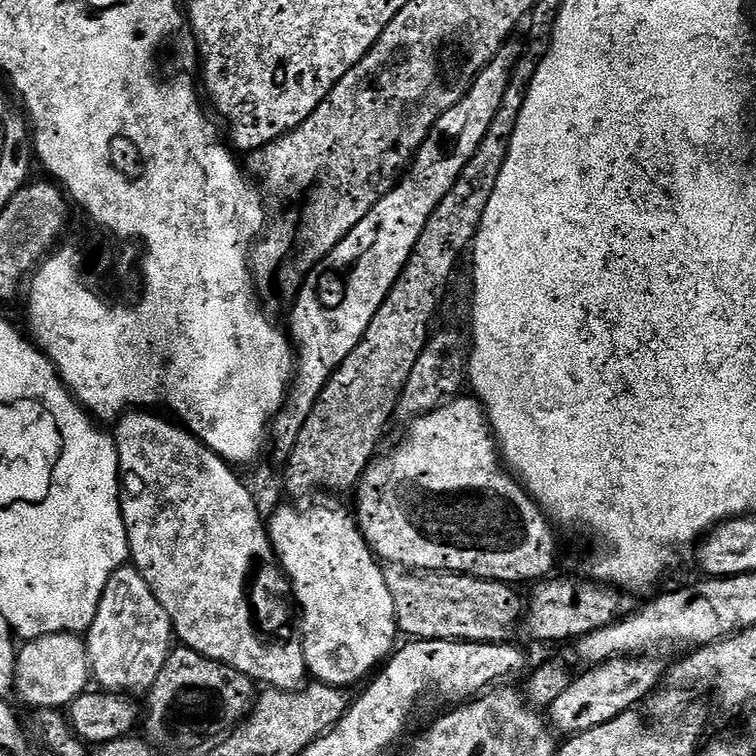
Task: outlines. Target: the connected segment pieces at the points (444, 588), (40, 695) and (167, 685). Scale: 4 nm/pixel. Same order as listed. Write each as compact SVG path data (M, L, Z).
M384 568L390 598L394 598L396 626L413 640L462 640L469 644L503 644L513 639L522 624L526 607L510 584L461 576L458 572L418 572L406 568Z
M77 633L46 634L27 641L16 658L15 695L21 696L32 710L41 708L67 709L84 692L89 691L93 679L88 645Z
M176 646L168 653L166 662L162 666L162 674L158 674L154 686L147 693L148 708L146 704L146 715L142 720L142 728L144 724L145 730L148 731L147 739L161 753L192 752L195 748L200 747L203 749L209 742L223 737L245 720L252 713L257 695L257 685L246 674L242 674L222 662L214 662L214 658L206 658L194 650Z

